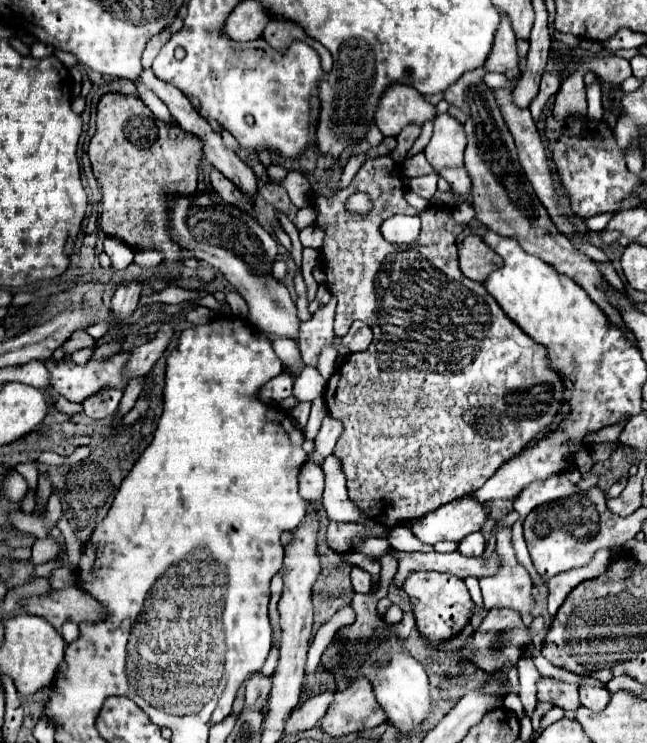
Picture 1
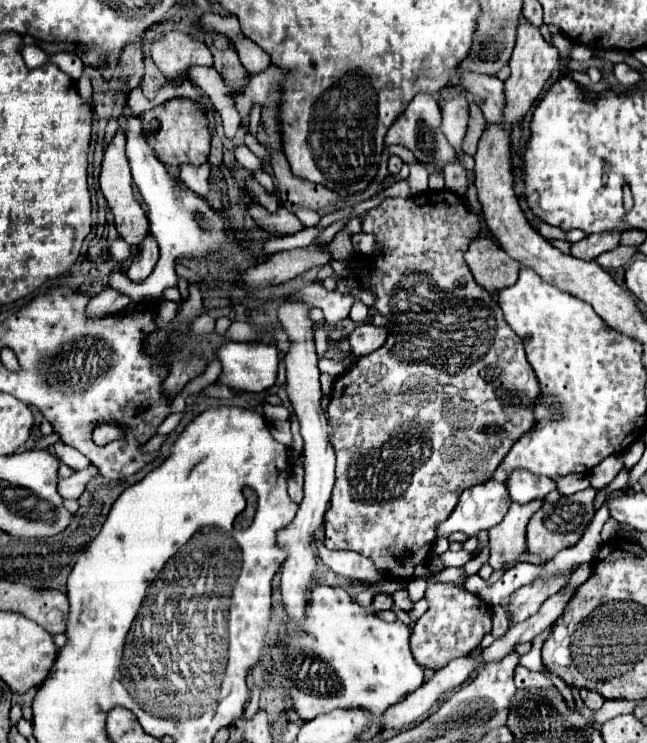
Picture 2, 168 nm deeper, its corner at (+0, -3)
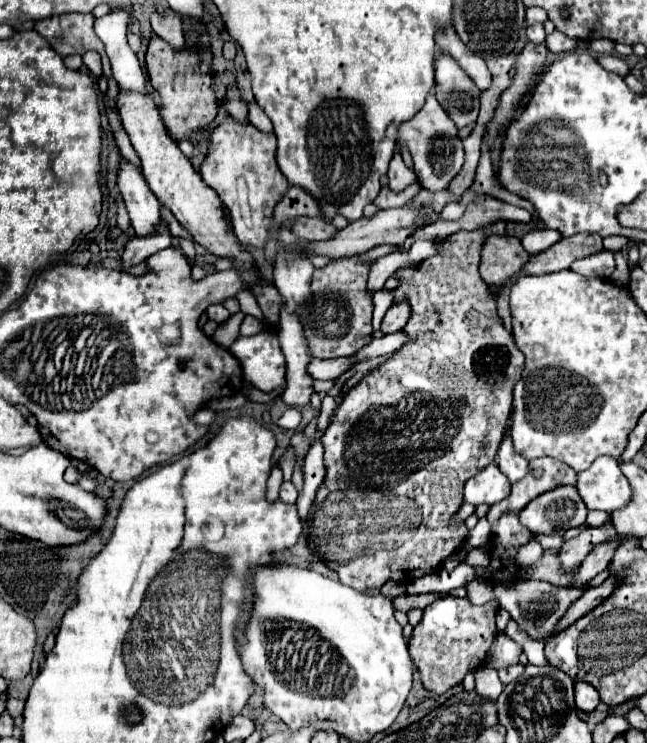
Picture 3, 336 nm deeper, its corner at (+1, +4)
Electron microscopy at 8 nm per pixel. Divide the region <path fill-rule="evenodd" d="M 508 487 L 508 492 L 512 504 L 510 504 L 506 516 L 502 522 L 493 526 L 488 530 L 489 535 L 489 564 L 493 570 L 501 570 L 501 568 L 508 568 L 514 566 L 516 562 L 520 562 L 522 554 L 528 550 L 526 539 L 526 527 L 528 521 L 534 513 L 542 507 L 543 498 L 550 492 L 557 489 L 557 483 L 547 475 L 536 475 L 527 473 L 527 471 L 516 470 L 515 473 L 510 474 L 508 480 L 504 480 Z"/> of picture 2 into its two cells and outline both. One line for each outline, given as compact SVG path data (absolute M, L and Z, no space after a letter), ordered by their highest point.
M516 470L504 480L512 503L526 505L528 502L538 501L557 489L557 483L547 475L536 475L527 471Z
M543 499L526 505L510 504L502 522L488 530L489 564L493 570L501 570L520 562L528 550L526 527L534 513L542 507Z

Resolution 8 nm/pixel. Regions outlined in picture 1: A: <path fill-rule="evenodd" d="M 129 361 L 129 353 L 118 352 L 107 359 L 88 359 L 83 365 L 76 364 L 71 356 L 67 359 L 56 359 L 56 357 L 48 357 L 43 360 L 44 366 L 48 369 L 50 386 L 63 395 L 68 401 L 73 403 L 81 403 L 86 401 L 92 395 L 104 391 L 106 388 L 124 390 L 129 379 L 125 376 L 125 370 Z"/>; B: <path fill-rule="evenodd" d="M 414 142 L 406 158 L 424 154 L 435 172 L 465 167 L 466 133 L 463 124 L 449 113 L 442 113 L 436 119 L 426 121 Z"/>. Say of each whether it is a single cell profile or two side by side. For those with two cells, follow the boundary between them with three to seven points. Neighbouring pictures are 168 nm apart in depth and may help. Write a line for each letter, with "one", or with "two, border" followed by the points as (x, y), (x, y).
A: one
B: two, border (434, 119), (431, 135), (422, 153)

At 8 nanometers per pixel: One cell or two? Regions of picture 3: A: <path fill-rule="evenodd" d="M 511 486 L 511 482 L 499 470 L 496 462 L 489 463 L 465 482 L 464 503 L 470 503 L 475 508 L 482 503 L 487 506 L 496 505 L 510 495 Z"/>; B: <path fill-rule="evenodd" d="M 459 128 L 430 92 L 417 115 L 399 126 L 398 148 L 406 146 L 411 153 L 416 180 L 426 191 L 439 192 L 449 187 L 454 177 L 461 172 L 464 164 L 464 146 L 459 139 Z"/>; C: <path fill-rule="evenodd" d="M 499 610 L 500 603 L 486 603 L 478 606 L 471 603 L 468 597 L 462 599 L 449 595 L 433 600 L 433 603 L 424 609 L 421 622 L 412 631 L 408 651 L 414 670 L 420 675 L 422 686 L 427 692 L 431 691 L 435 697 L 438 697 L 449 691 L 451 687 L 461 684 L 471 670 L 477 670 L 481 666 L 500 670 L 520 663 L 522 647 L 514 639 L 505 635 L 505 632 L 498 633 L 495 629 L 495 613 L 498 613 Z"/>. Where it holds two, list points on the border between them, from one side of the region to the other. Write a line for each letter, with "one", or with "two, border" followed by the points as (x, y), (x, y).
A: one
B: one
C: two, border (498, 633), (488, 648), (484, 665)

